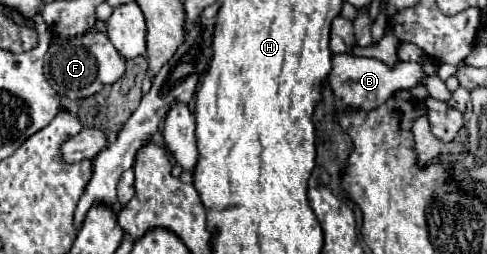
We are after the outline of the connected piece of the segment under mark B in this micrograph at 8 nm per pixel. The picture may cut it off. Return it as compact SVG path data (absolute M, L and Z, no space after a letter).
M333 55L333 69L327 77L335 93L335 101L339 105L351 105L353 109L375 109L381 101L389 99L397 89L411 89L423 83L427 73L423 71L421 63L405 63L397 61L395 67L385 65L379 59L367 57L353 57L353 55Z

